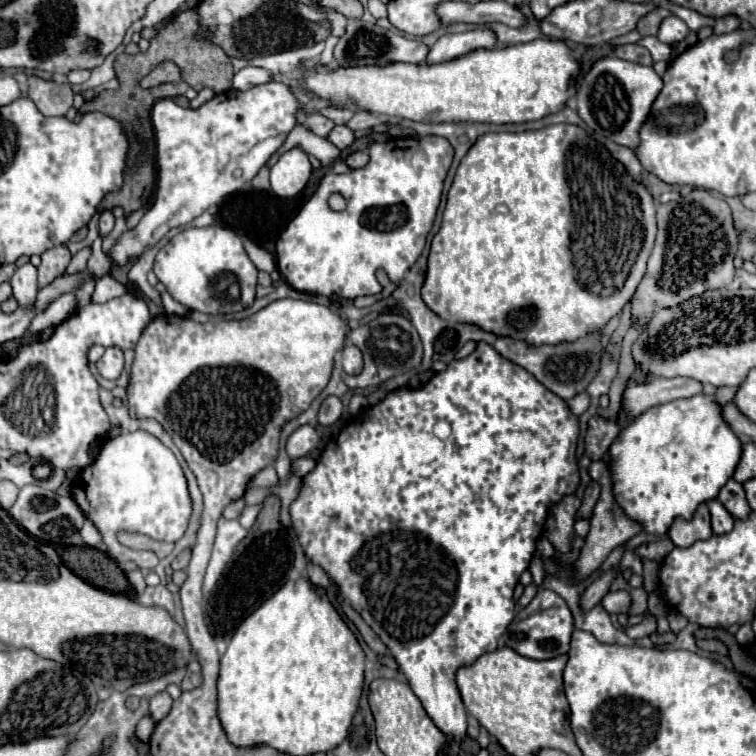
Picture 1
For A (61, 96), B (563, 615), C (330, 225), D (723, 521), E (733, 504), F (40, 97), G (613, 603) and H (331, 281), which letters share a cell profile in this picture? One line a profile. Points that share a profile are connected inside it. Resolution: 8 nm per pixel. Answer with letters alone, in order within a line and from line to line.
A F
B
C H
D
E
G

